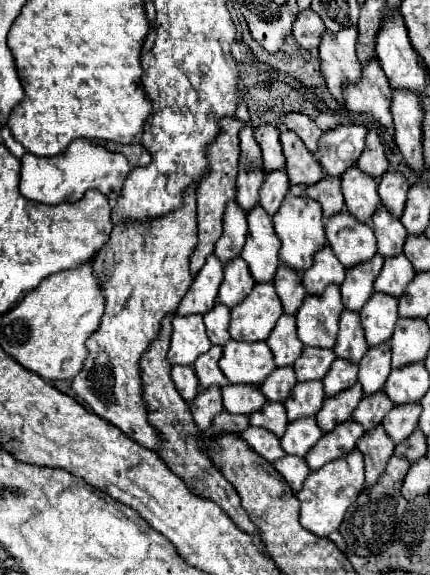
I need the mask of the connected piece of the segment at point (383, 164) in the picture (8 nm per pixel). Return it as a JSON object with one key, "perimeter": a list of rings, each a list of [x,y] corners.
{"perimeter":[[[369,131],[367,137],[365,137],[367,145],[357,161],[357,167],[365,173],[369,173],[371,177],[381,177],[387,169],[389,169],[389,161],[385,157],[385,151],[383,151],[383,145],[377,137],[375,131]]]}

